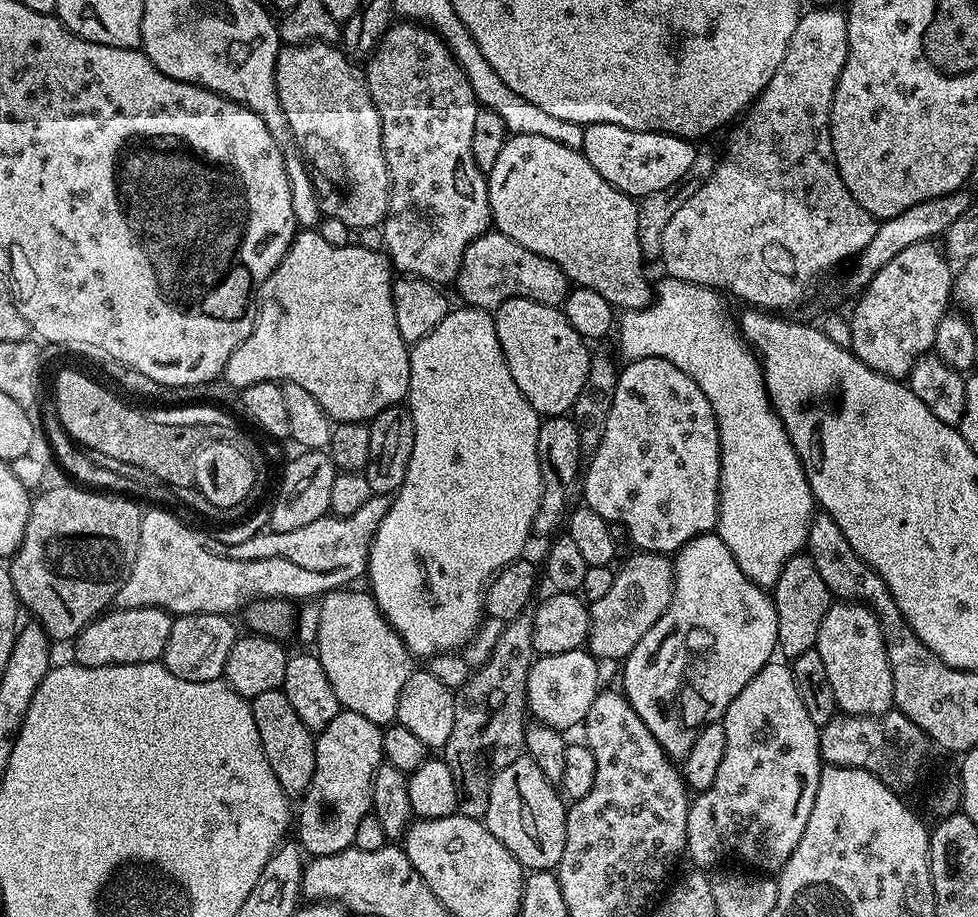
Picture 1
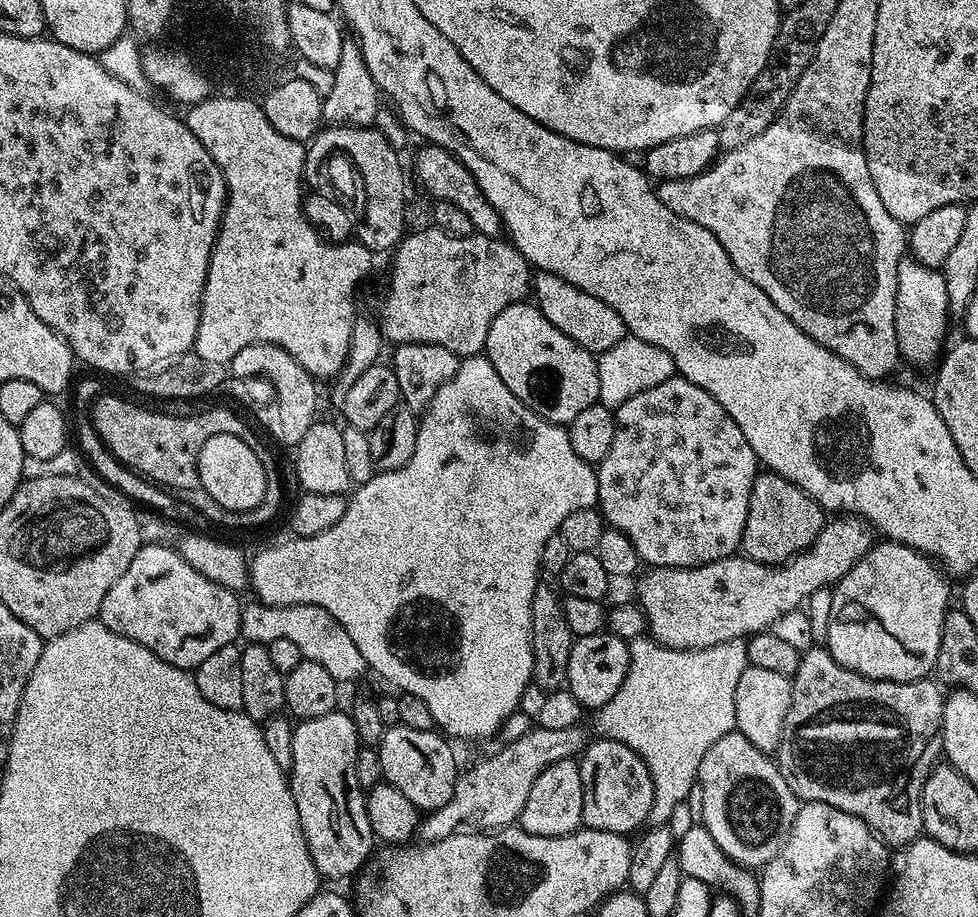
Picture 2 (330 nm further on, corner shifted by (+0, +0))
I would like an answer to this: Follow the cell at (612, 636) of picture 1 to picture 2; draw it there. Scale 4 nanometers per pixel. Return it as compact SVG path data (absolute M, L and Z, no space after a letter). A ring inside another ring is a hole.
M837 515L825 523L818 538L806 551L793 556L784 564L775 566L759 564L743 554L727 556L718 562L703 564L697 568L653 568L636 584L636 596L644 612L646 632L664 648L677 648L681 654L697 648L718 646L722 642L739 640L771 629L786 614L797 611L803 600L811 598L815 592L831 589L836 585L874 543L874 532L859 516Z

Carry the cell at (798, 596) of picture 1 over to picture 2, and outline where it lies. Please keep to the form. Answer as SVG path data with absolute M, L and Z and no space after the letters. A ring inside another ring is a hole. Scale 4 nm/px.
M761 471L754 478L754 486L750 490L750 506L746 514L746 526L744 527L744 539L742 541L743 555L749 560L759 564L784 564L793 556L800 555L815 542L818 534L826 523L826 513L814 498L810 498L798 486L794 486L786 478L782 478L776 472Z

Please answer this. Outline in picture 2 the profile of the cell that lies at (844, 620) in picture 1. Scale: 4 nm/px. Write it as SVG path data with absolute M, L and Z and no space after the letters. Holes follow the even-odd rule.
M887 538L873 543L868 554L831 589L828 653L846 670L854 670L871 680L910 682L925 679L936 667L944 615L950 610L947 582L945 573L923 552Z

